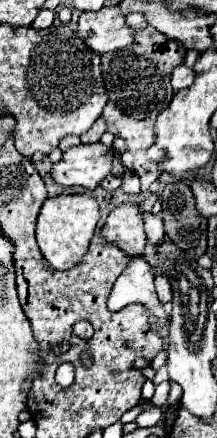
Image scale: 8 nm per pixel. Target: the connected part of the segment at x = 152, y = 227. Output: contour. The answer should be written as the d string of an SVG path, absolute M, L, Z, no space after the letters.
M143 212L143 220L145 220L145 234L147 234L147 238L151 242L155 242L155 246L159 246L165 240L161 216L153 216L153 214L145 214Z

